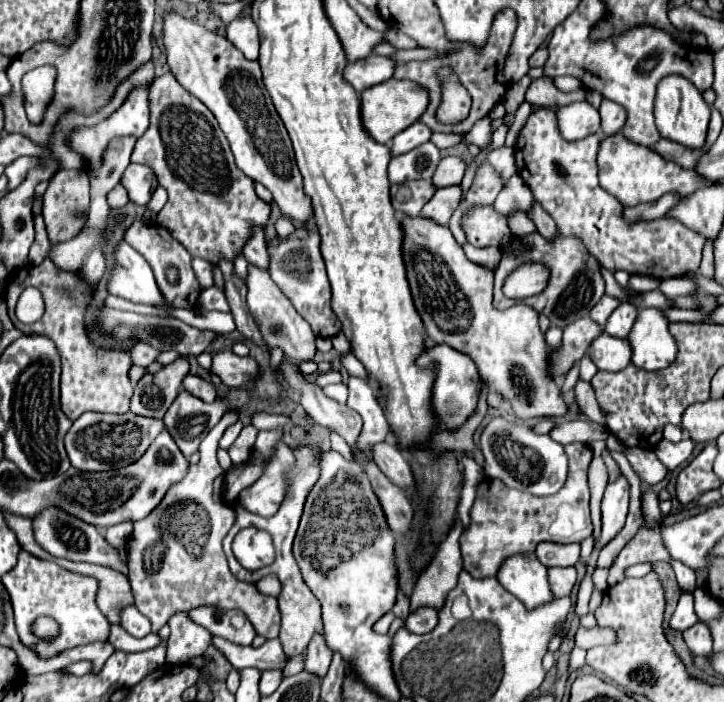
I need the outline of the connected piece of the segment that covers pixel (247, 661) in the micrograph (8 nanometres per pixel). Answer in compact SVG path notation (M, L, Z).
M212 637L212 643L226 655L226 659L236 667L256 667L256 669L284 669L288 657L278 639L266 641L262 647L238 647L230 641Z

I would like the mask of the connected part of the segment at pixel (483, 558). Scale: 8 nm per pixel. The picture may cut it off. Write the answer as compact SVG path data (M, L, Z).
M568 443L564 447L570 459L570 471L566 485L556 495L534 497L506 487L500 479L484 479L478 487L478 497L470 509L470 527L460 537L460 549L464 553L464 569L474 577L496 577L502 563L510 555L534 553L542 541L576 541L592 535L590 521L590 491L586 483L586 471L592 459L586 443Z

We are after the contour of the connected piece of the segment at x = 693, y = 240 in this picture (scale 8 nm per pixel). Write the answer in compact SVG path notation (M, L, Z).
M554 109L532 111L522 125L514 147L518 175L532 189L534 199L544 207L544 211L552 215L558 231L564 237L580 239L588 253L610 271L624 269L630 275L648 275L658 281L696 273L702 261L704 239L672 217L626 221L624 205L598 185L598 145L600 135L566 141L558 129Z

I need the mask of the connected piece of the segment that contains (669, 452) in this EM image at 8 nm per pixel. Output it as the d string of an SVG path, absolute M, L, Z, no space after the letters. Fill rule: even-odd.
M684 437L680 443L668 443L668 441L660 441L658 447L654 447L654 453L658 455L658 459L672 471L678 465L682 465L694 451L694 441L690 437Z

